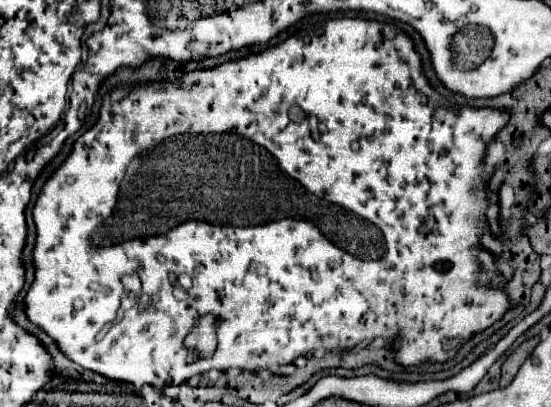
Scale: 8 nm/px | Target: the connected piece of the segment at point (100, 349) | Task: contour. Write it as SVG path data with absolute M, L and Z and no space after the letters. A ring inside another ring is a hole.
M342 17L327 19L322 25L322 34L310 40L300 40L297 31L286 42L276 44L256 56L226 62L212 70L184 74L176 84L156 82L148 86L128 86L124 88L122 98L110 102L108 98L104 100L98 122L76 140L70 156L44 184L34 206L38 234L34 248L36 278L24 298L26 314L36 326L40 326L50 338L58 342L60 350L70 360L106 378L132 382L136 388L142 388L144 384L166 388L176 384L176 380L182 384L194 374L204 374L212 368L278 372L280 364L290 364L298 356L310 356L318 348L350 348L362 340L374 340L378 336L400 336L404 342L396 352L396 362L410 366L426 360L448 360L446 346L450 340L466 340L474 332L480 332L502 318L510 306L508 296L502 290L482 288L476 282L480 260L472 252L472 246L480 246L480 238L488 228L486 208L490 190L480 172L480 162L484 158L486 144L508 122L508 114L500 110L468 106L452 112L446 106L438 106L438 94L430 88L420 70L420 56L416 54L412 40L392 24ZM144 246L156 248L166 258L166 268L170 272L188 274L192 278L194 284L188 292L208 292L212 296L212 315L200 317L184 341L188 351L192 351L192 354L198 354L198 351L205 353L206 358L188 362L188 354L182 348L182 336L132 338L132 344L124 344L122 348L114 342L114 338L94 340L94 336L98 336L104 326L112 324L112 320L118 316L122 296L126 292L122 276L138 272L144 260Z

